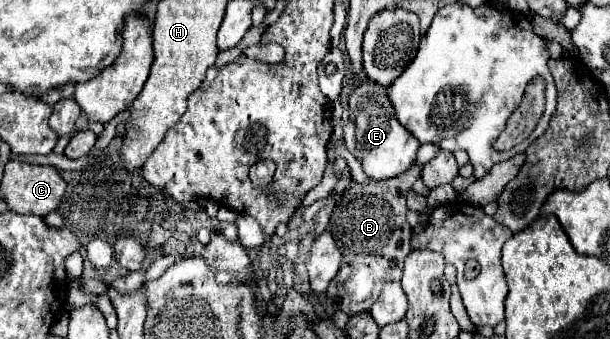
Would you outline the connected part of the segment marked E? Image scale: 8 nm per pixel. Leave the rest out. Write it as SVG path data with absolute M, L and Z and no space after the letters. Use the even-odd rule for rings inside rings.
M370 79L362 81L362 85L356 85L350 95L350 121L344 125L344 141L348 151L362 161L364 173L376 181L396 177L410 169L420 147L418 139L406 133L406 127L402 127L402 123L394 117L388 89Z

